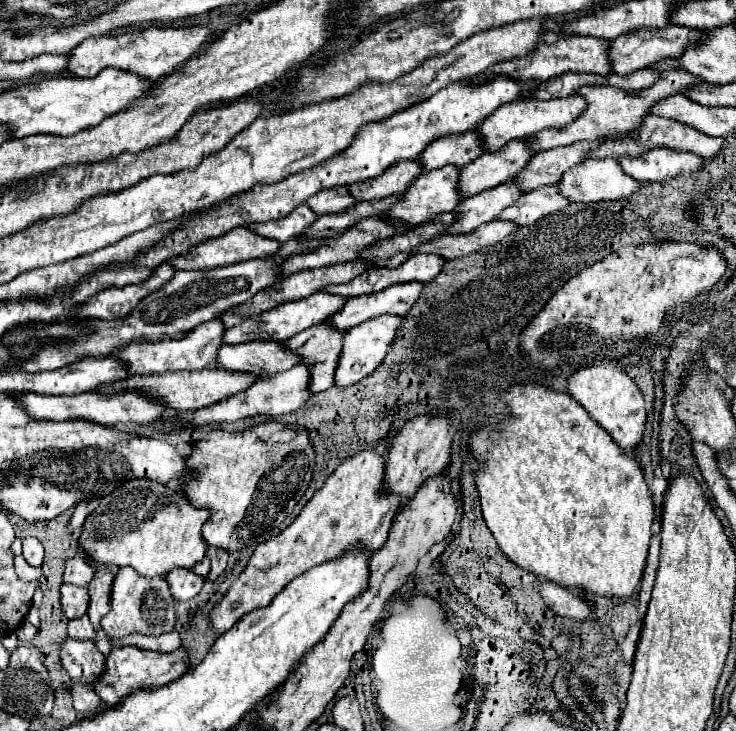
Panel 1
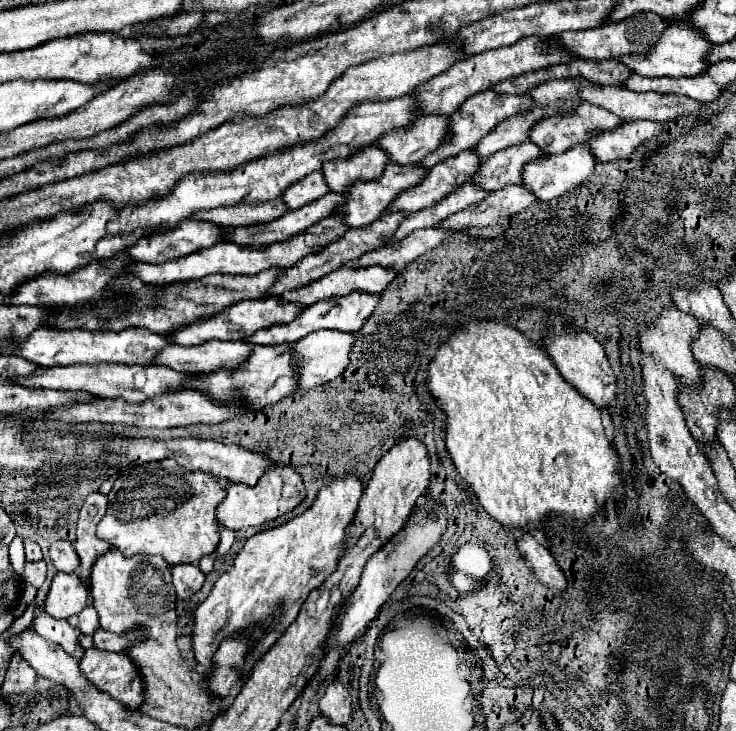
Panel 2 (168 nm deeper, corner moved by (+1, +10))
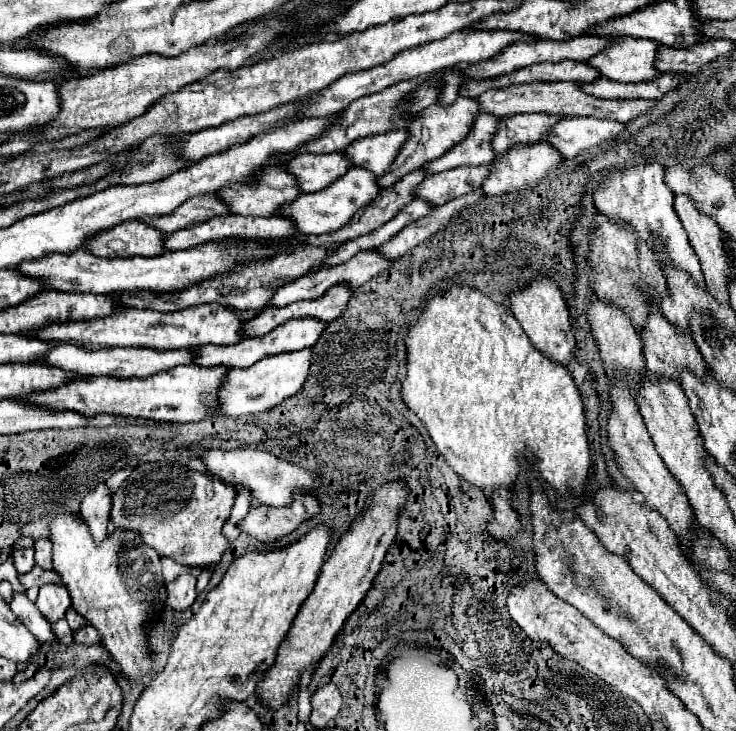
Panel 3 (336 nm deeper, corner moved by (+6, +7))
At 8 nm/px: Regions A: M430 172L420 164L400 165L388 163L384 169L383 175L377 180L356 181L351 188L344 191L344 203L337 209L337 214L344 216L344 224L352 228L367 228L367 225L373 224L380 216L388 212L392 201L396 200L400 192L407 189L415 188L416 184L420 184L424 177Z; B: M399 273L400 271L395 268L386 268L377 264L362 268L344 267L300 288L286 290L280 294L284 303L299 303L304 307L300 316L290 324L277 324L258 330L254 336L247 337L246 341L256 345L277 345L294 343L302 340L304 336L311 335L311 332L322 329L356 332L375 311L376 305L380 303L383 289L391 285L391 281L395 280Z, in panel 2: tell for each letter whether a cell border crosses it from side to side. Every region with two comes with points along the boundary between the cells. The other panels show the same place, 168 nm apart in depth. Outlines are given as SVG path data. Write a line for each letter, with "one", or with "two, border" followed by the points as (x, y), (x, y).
A: one
B: two, border (381, 293), (368, 294), (356, 290), (335, 298), (321, 299), (304, 307)

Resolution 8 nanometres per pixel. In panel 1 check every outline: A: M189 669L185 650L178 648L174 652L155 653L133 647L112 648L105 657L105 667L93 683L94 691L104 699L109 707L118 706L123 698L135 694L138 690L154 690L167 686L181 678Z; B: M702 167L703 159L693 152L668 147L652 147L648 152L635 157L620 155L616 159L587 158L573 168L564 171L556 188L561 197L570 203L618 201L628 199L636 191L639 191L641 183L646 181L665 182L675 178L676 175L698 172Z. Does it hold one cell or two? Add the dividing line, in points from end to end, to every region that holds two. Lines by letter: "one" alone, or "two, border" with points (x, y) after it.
A: one
B: two, border (616, 159), (615, 161), (626, 173), (641, 182)

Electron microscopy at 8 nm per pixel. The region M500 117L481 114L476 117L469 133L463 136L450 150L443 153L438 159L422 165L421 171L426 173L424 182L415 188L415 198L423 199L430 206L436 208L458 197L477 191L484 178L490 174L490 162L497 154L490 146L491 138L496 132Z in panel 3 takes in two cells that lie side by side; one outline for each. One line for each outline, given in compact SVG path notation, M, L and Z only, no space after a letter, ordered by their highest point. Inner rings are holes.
M481 114L476 117L469 133L463 136L450 150L438 159L422 165L421 171L427 175L442 173L461 166L489 165L497 154L490 146L491 138L496 132L500 117Z
M489 165L478 166L461 166L455 169L449 169L442 171L442 173L436 173L434 175L427 175L424 178L424 182L417 185L415 188L415 198L423 199L430 206L436 208L444 203L450 202L458 197L462 197L466 194L477 191L481 187L484 178L490 174Z

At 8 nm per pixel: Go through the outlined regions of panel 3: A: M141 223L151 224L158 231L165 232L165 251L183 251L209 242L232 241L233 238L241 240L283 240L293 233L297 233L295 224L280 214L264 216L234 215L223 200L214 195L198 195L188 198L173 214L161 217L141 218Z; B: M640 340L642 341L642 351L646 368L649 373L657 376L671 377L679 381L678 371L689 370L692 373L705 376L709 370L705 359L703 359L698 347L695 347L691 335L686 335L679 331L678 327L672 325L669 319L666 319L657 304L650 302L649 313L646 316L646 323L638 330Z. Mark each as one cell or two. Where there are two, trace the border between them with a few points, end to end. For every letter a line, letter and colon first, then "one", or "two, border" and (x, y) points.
A: two, border (231, 212), (228, 216), (213, 217), (207, 221), (194, 222), (179, 230), (165, 234)
B: one

